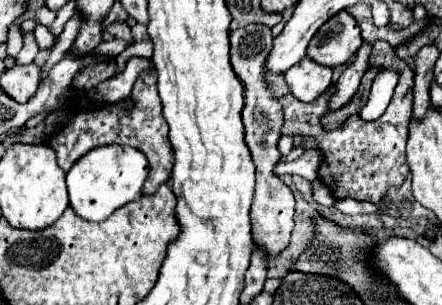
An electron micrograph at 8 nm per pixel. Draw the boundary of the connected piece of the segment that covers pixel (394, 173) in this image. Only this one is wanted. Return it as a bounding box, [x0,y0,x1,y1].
[279,41,413,203]

